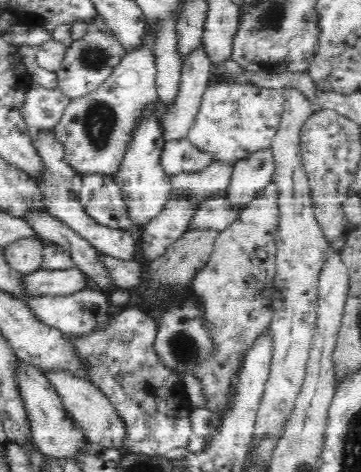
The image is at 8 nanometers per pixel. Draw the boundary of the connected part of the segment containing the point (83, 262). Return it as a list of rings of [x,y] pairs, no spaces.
[[[46,207],[29,210],[22,218],[45,241],[58,244],[69,251],[75,267],[86,275],[90,282],[100,286],[105,292],[114,288],[104,266],[96,260],[97,249],[67,223],[52,216]]]

